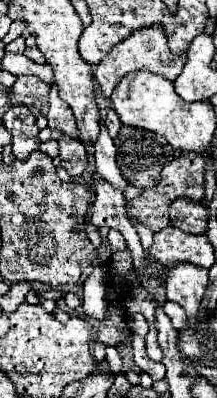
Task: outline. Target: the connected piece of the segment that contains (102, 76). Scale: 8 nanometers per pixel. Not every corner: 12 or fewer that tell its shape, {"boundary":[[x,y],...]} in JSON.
{"boundary":[[159,26],[135,32],[93,68],[109,98],[133,70],[175,80],[187,56],[173,56]]}

